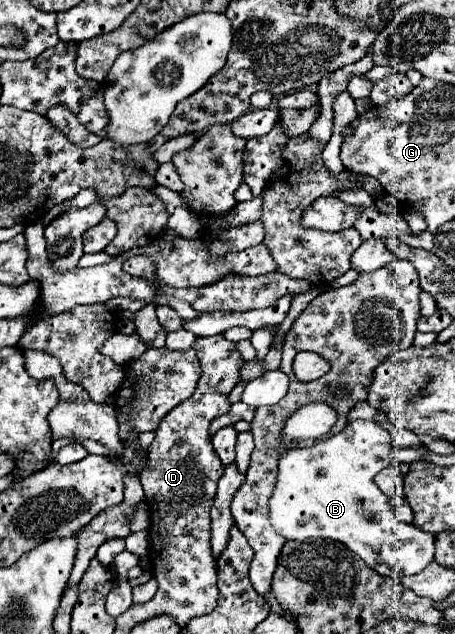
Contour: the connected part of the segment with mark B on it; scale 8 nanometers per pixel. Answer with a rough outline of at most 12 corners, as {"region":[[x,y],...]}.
{"region":[[351,421],[279,457],[269,521],[333,539],[379,575],[421,573],[435,537],[373,477],[389,433]]}

